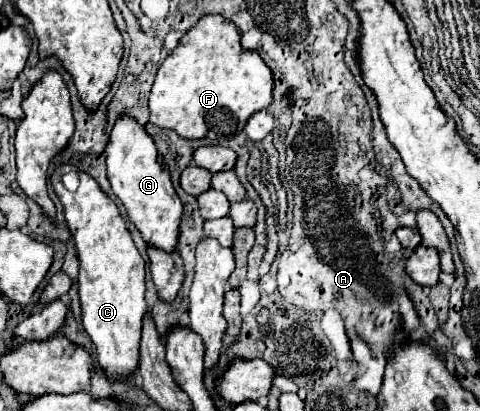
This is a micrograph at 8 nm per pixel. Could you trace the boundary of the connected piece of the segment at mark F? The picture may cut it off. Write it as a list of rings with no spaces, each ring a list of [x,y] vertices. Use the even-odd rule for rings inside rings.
[[[203,16],[159,66],[151,96],[151,124],[171,128],[183,138],[207,138],[221,144],[241,134],[247,118],[267,108],[273,98],[273,74],[261,56],[243,50],[241,34],[223,16]]]

